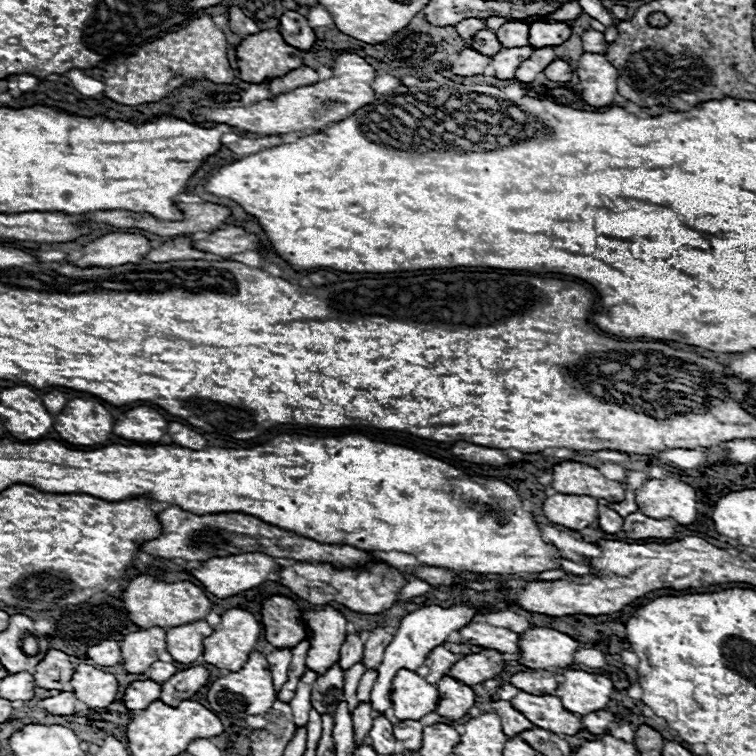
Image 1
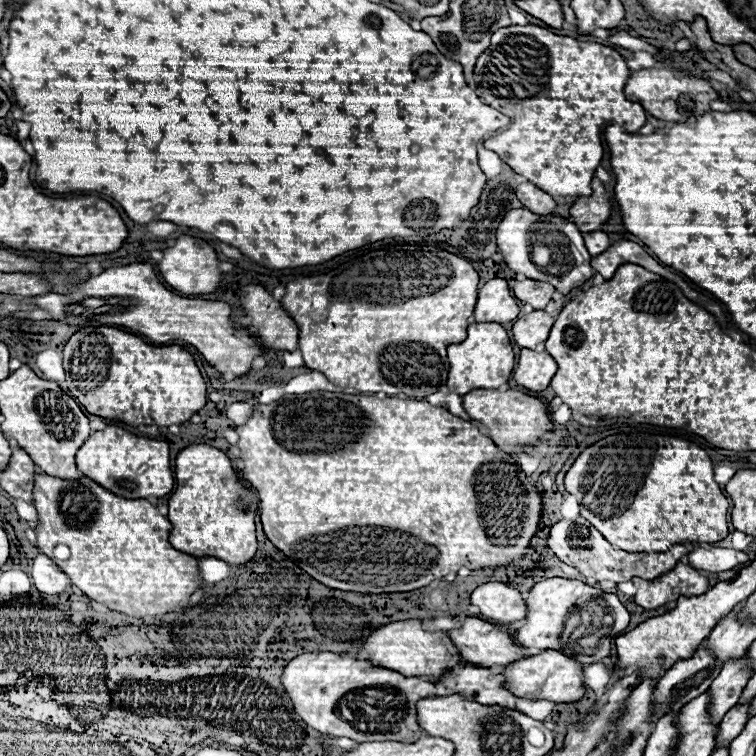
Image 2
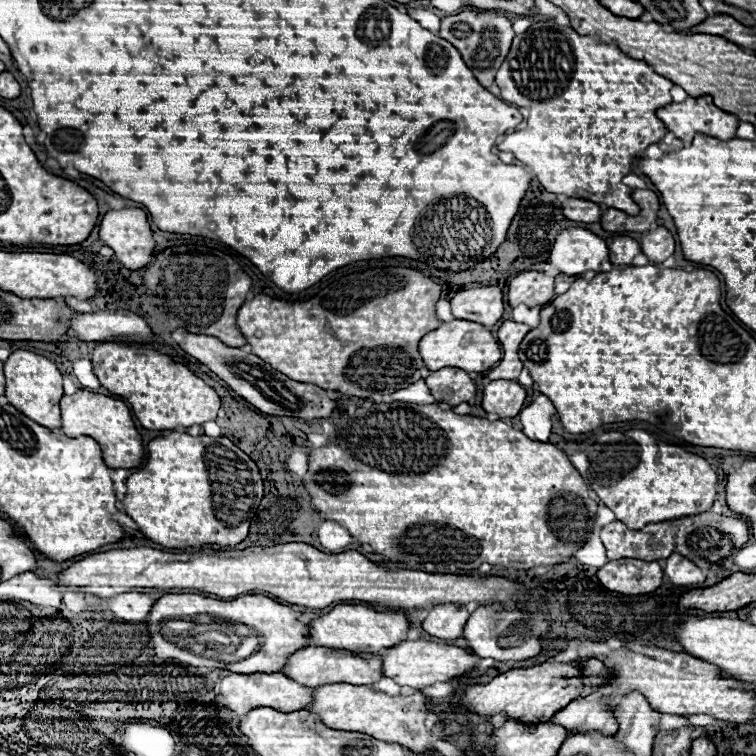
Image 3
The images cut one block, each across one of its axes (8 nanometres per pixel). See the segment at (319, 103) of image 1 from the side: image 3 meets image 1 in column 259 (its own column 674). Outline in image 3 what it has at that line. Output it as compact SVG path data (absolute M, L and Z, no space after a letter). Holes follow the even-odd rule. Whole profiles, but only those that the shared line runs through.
M690 96L684 102L672 102L660 108L656 116L666 124L670 132L674 132L686 144L692 142L696 134L708 134L714 138L730 140L736 136L736 128L740 124L734 114L716 108L710 96Z

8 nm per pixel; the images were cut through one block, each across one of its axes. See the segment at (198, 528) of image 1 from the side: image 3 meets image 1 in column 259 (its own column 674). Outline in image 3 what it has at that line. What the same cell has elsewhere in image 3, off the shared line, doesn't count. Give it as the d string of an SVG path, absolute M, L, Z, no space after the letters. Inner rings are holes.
M706 510L696 516L682 516L676 520L648 524L642 530L628 530L622 522L612 522L602 528L600 538L606 546L610 560L640 558L652 562L660 558L664 560L672 552L678 552L700 568L714 568L714 566L722 566L728 558L734 558L736 552L748 542L748 522L738 516L724 516Z

